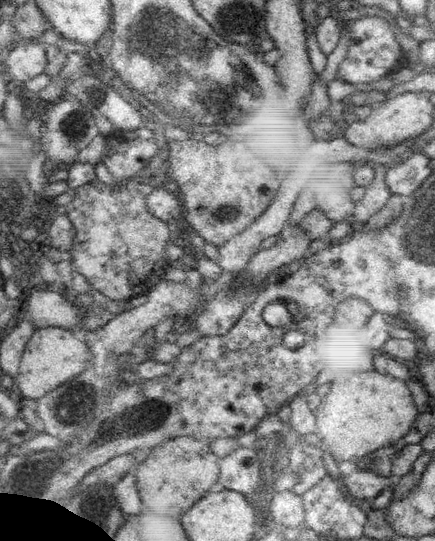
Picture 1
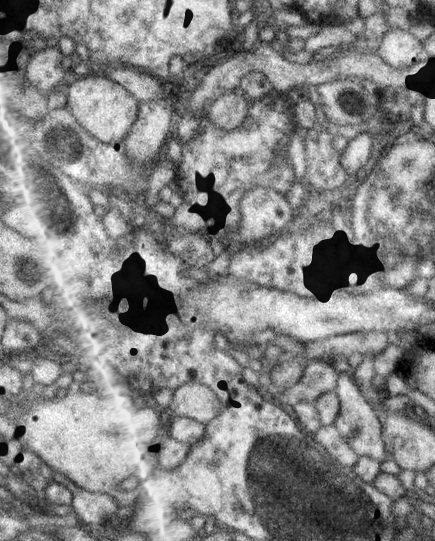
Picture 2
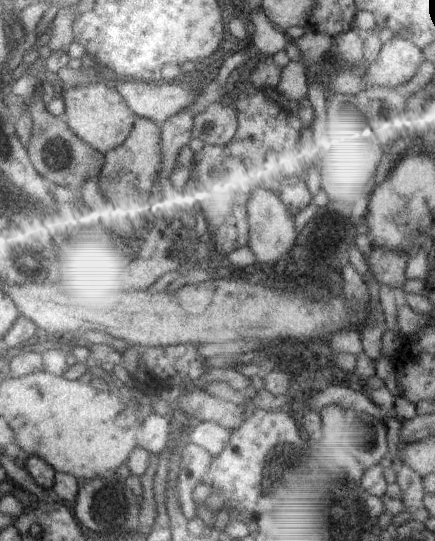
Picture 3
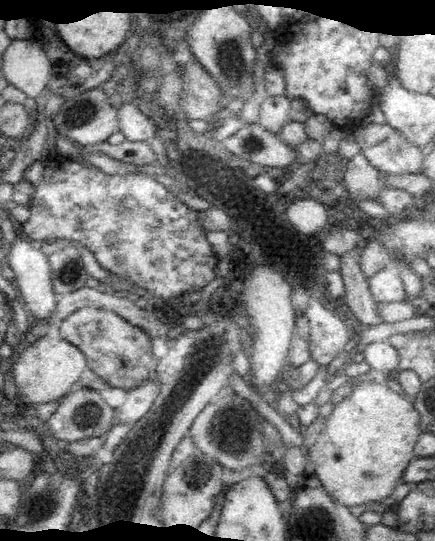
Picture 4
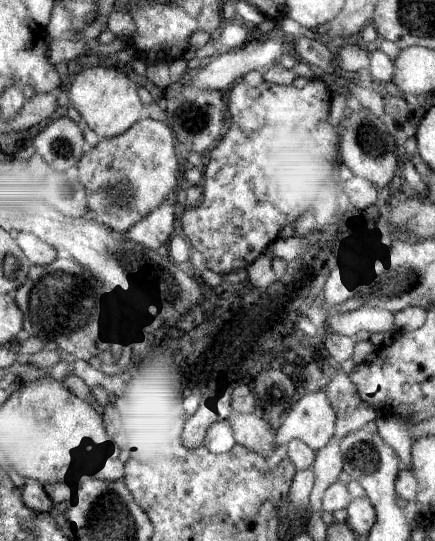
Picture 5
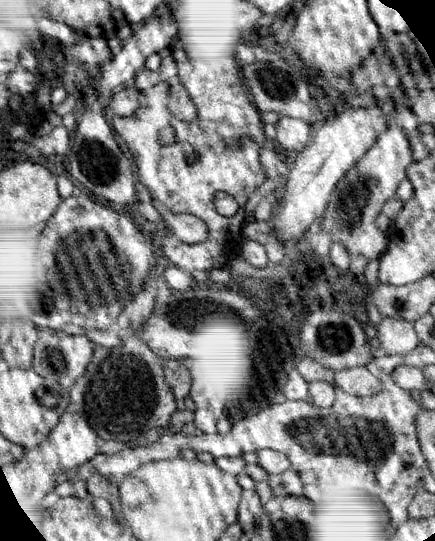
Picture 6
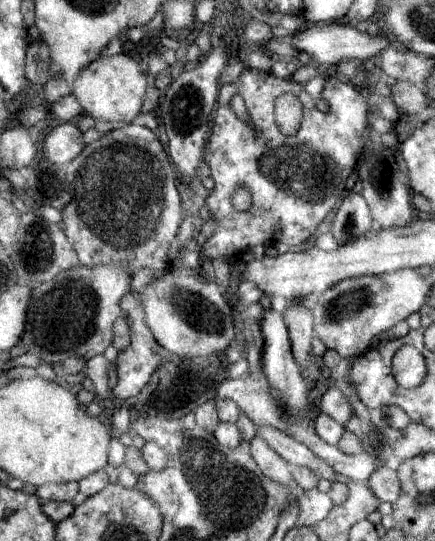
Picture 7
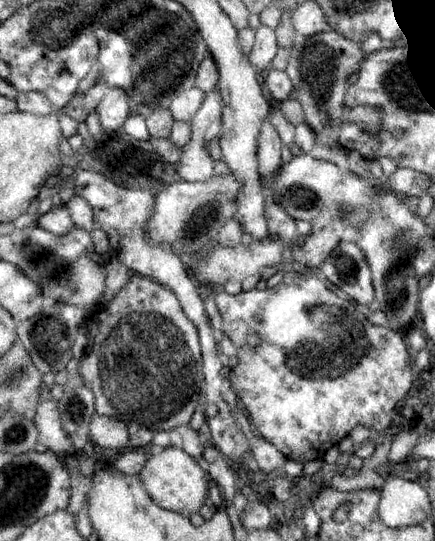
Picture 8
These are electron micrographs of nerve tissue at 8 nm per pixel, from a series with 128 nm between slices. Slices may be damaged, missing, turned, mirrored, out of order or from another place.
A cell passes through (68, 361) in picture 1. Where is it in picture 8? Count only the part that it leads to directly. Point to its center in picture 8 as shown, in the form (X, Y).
(175, 480)

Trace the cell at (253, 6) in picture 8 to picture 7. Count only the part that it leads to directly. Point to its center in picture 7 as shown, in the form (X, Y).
(335, 530)

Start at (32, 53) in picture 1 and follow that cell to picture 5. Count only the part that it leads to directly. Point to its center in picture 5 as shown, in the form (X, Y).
(417, 71)

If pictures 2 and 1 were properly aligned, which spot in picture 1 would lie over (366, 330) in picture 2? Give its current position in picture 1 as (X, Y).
(304, 131)

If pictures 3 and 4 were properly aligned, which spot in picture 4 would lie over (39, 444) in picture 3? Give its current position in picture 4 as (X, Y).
(381, 469)

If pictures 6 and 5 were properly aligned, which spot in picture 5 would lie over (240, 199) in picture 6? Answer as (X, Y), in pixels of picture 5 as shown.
(278, 227)

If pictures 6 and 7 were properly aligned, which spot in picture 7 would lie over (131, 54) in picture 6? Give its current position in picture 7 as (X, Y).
(279, 46)

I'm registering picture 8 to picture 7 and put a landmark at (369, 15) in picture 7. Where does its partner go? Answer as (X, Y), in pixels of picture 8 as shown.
(434, 473)

